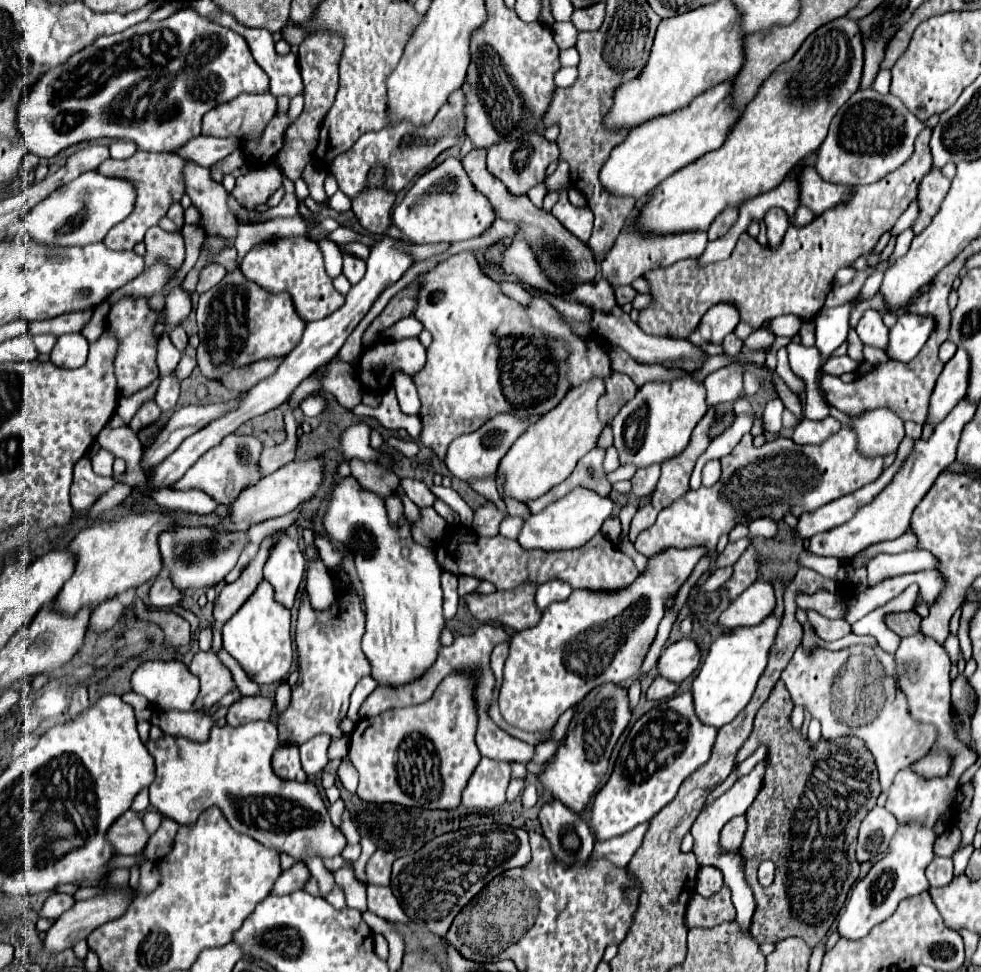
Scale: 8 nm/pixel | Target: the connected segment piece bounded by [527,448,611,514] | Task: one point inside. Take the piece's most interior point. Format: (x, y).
(589, 472)

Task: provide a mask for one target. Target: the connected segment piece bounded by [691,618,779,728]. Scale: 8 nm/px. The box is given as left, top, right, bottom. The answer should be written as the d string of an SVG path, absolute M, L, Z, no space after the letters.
M765 618L757 626L737 628L731 634L719 636L711 644L707 658L691 686L695 714L703 724L721 728L723 724L731 722L747 706L747 702L751 700L753 690L757 686L757 680L767 666L767 654L775 640L777 628L779 628L777 618Z

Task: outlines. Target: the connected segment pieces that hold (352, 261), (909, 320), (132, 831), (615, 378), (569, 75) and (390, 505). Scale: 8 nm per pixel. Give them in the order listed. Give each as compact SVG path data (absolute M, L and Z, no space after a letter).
M343 254L343 274L349 278L351 284L357 284L365 274L365 260L353 254Z
M903 310L897 324L891 328L887 350L889 358L899 362L913 360L933 332L935 332L935 318L931 318L931 314L923 316Z
M127 810L117 818L117 822L113 822L105 838L113 846L115 854L139 854L143 852L149 834L143 828L141 814Z
M611 372L605 378L605 394L597 402L599 420L607 426L615 418L615 414L621 410L621 406L635 396L635 392L637 392L637 386L627 374Z
M561 68L555 74L555 84L557 86L571 86L577 78L577 68Z
M393 492L385 502L387 502L387 510L389 510L389 516L391 516L391 522L397 522L399 516L403 514L403 502L401 498Z

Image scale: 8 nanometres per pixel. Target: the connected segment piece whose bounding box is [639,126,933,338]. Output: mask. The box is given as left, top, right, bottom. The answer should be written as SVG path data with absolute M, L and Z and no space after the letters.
M925 126L907 164L899 166L899 170L893 170L879 182L853 186L851 198L847 198L847 202L825 210L811 224L803 228L789 226L777 248L763 246L753 236L749 236L749 232L743 232L727 260L701 268L693 260L679 260L667 268L651 270L645 278L651 282L655 304L641 310L639 326L647 334L687 338L699 326L703 314L719 302L737 306L741 320L753 328L759 328L763 320L783 314L793 314L801 320L815 318L833 286L835 272L839 268L851 266L859 256L871 254L881 234L891 230L911 200L915 200L919 178L923 178L923 174L933 168L929 138L931 128Z

